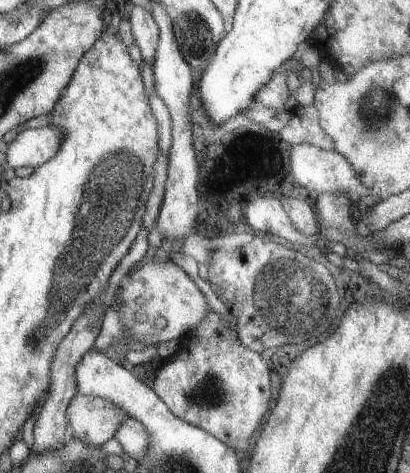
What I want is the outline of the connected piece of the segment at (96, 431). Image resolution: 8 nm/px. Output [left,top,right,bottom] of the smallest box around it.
[66,394,131,447]

